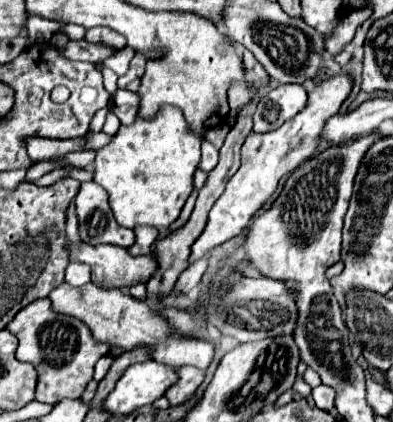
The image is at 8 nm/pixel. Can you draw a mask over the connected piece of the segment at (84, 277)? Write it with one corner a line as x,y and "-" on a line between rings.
73,262
73,264
69,264
69,268
65,270
65,280
71,284
71,286
81,286
81,284
87,284
89,282
89,266
85,266
85,264
77,264
77,262

